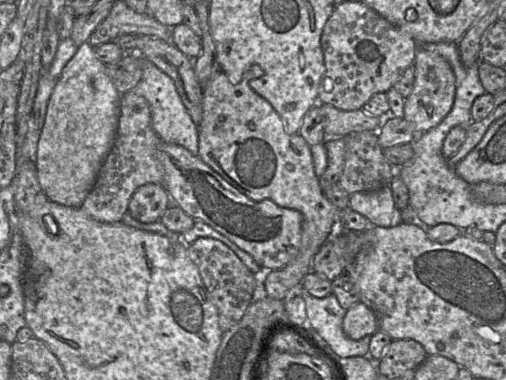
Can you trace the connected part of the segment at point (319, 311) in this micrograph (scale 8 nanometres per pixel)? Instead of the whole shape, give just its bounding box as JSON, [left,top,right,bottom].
[302,289,372,358]

